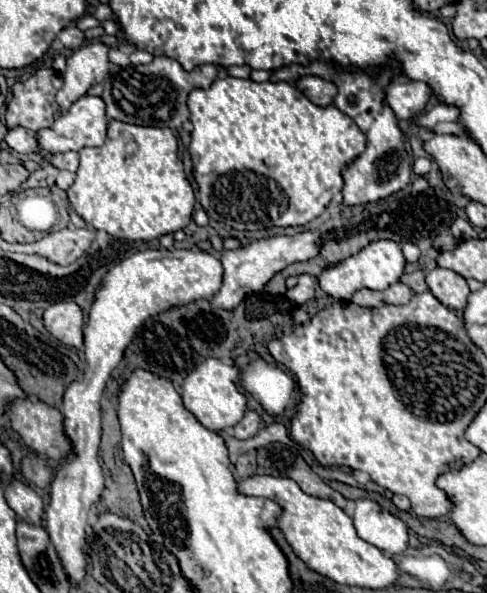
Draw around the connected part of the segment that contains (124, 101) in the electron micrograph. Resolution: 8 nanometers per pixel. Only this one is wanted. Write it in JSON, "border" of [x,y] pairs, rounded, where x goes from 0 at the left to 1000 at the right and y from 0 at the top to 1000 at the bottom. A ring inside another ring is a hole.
{"border":[[[316,96],[304,110],[263,110],[238,113],[218,130],[209,170],[218,174],[218,194],[238,204],[271,207],[271,211],[308,211],[308,214],[349,214],[366,218],[378,204],[386,204],[390,191],[382,180],[386,157],[407,147],[427,147],[444,130],[444,110],[411,110],[394,116],[394,123],[370,116],[366,103],[349,96]]]}

